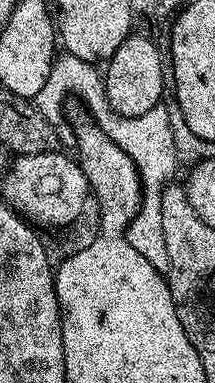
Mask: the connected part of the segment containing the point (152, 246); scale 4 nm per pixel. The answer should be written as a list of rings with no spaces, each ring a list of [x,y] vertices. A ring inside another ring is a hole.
[[[58,54],[54,57],[54,65],[48,74],[48,82],[36,94],[33,104],[38,107],[40,114],[57,130],[59,141],[71,139],[69,127],[61,128],[62,103],[70,95],[79,96],[86,103],[90,111],[89,119],[97,124],[102,132],[116,144],[136,166],[142,179],[142,208],[132,218],[126,231],[126,240],[132,242],[133,248],[141,254],[156,270],[163,274],[168,270],[168,242],[164,238],[164,210],[162,209],[162,195],[166,189],[170,176],[178,168],[178,144],[174,141],[174,124],[170,121],[170,112],[165,103],[152,106],[139,116],[122,116],[112,110],[106,97],[106,81],[103,73],[95,65],[84,58],[76,58],[69,54]]]

